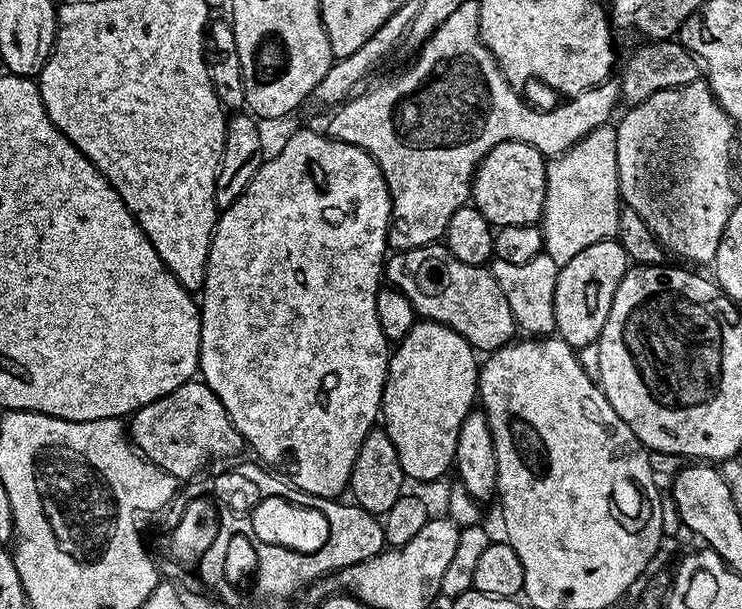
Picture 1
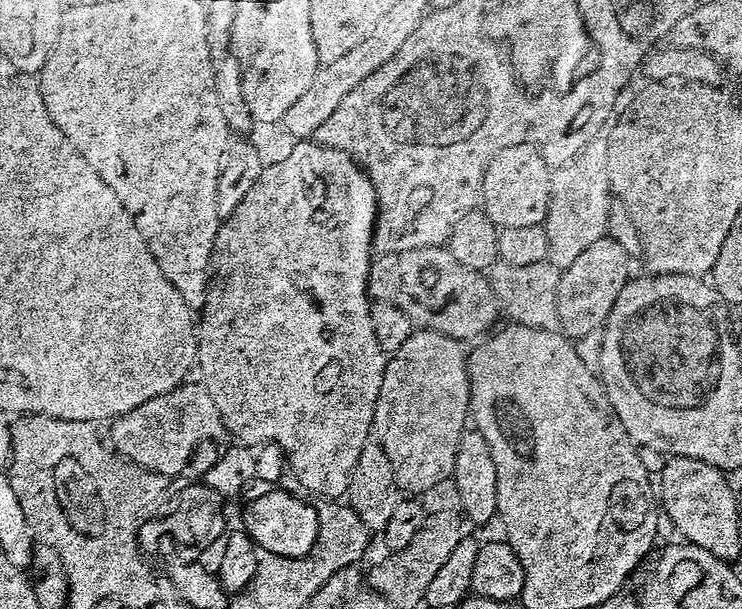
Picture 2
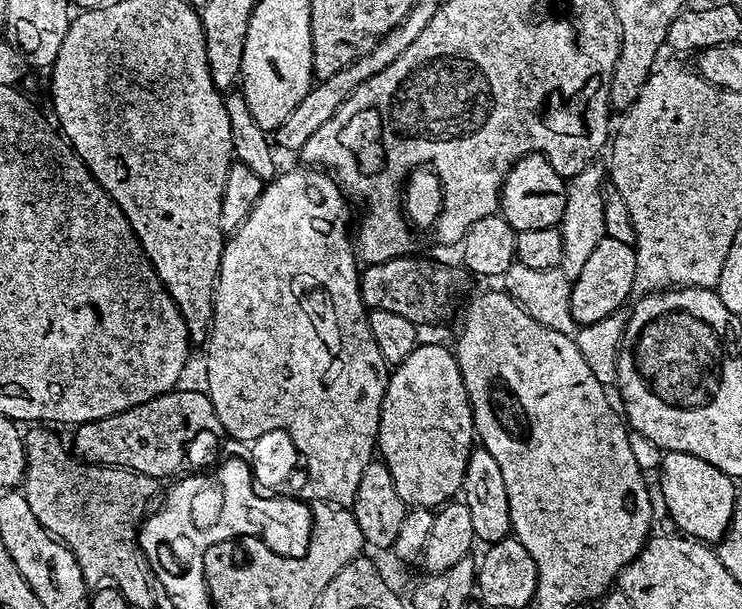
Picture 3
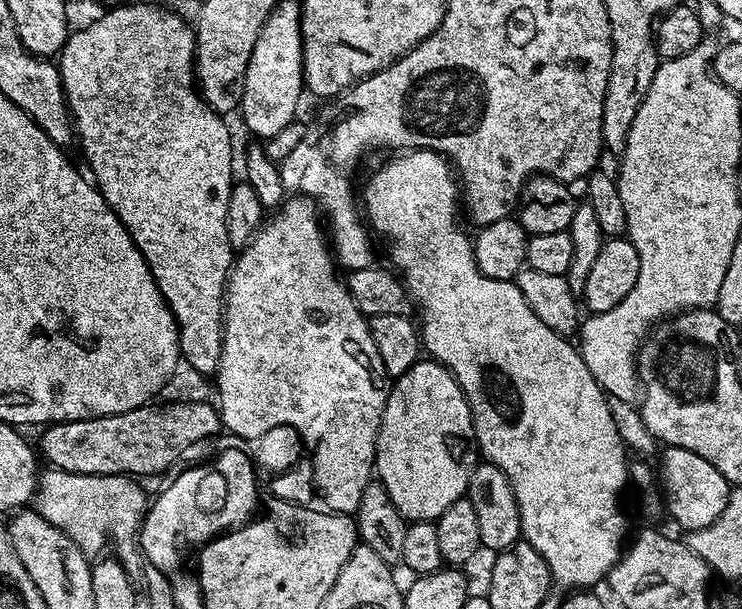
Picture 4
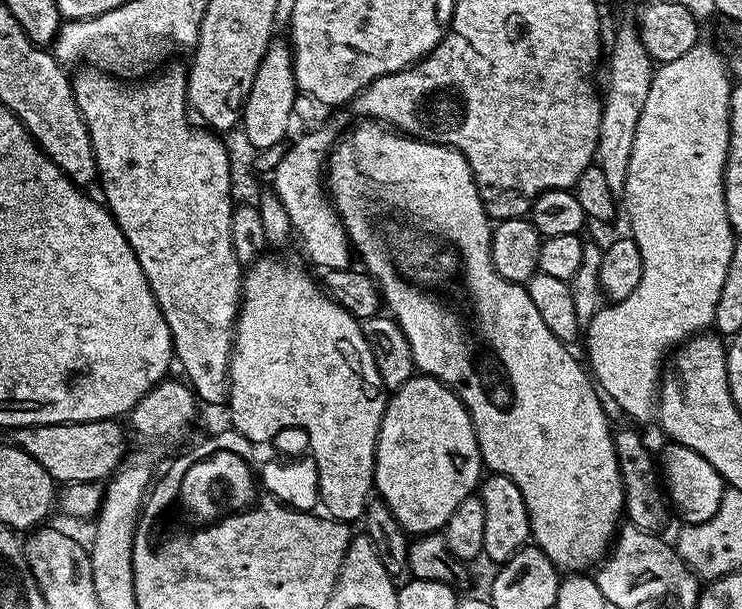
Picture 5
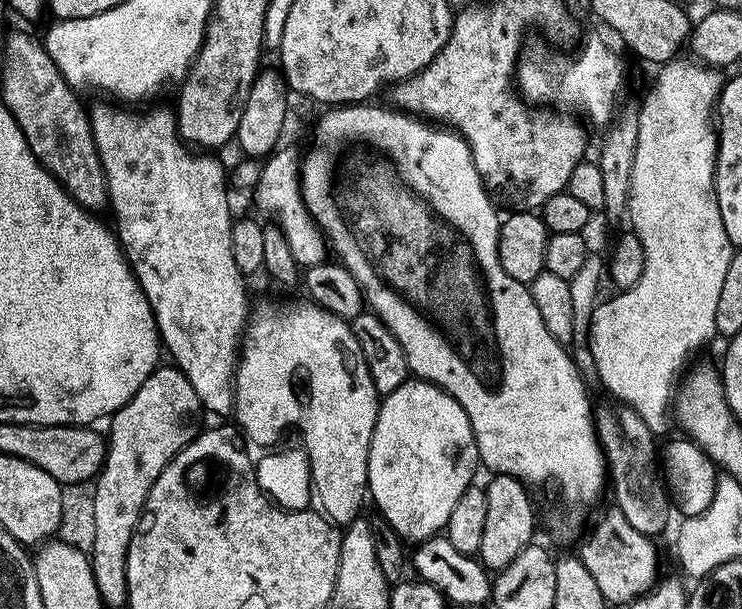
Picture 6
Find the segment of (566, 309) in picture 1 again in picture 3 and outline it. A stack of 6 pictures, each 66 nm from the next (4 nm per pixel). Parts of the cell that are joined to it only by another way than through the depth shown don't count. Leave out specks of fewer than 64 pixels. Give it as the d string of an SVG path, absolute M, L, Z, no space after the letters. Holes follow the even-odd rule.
M603 236L594 246L594 254L586 260L586 266L572 280L570 310L577 325L602 322L607 316L619 313L620 307L633 295L634 274L636 273L636 250L632 244L618 242L618 238Z

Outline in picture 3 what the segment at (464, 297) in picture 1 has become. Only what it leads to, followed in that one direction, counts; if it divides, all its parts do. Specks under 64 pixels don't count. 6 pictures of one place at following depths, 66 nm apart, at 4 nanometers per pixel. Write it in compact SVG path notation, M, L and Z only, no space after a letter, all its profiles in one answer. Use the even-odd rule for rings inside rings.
M416 254L390 258L390 262L369 264L359 273L360 296L365 309L391 310L393 314L402 314L402 318L410 318L410 322L424 326L431 320L446 319L463 298L469 277L457 268L419 260Z

